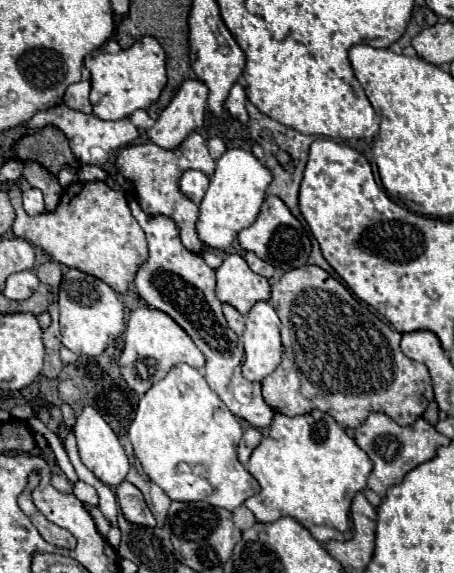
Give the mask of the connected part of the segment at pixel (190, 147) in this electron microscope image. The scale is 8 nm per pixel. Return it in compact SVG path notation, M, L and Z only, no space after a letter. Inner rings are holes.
M190 133L188 139L176 149L162 149L154 143L126 147L118 153L116 167L132 183L144 213L148 213L148 215L166 215L166 217L174 219L174 223L180 229L180 239L182 239L184 247L192 253L200 253L204 249L204 245L202 245L202 241L198 239L198 233L196 233L196 221L198 221L200 209L186 195L182 195L180 189L178 189L178 181L180 181L182 173L188 171L188 169L204 171L208 177L214 173L216 163L208 155L208 147L206 147L206 141L202 139L202 135Z

